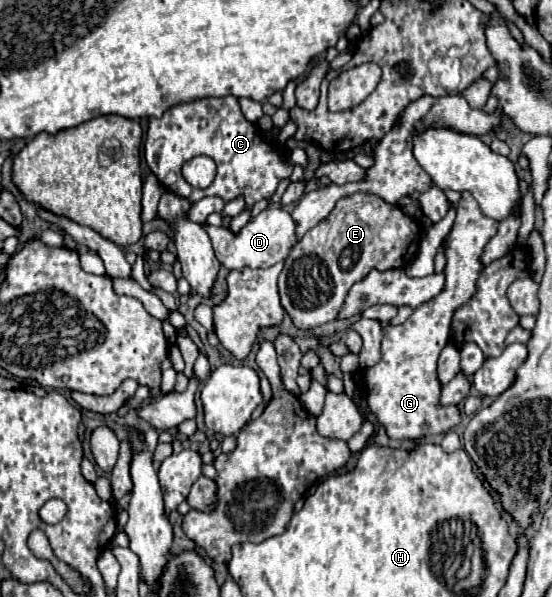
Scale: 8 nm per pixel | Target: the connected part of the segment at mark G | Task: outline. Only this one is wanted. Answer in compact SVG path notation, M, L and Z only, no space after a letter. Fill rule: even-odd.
M463 191L457 203L457 219L443 243L447 259L443 291L415 309L405 323L397 327L383 323L381 361L371 369L359 369L355 373L357 385L367 389L369 409L377 415L391 439L421 439L445 433L459 423L459 409L455 405L439 407L441 383L437 381L437 359L449 341L449 325L455 309L465 305L477 291L477 279L483 273L481 255L497 233L497 227L499 223L495 219L481 213L473 195Z

